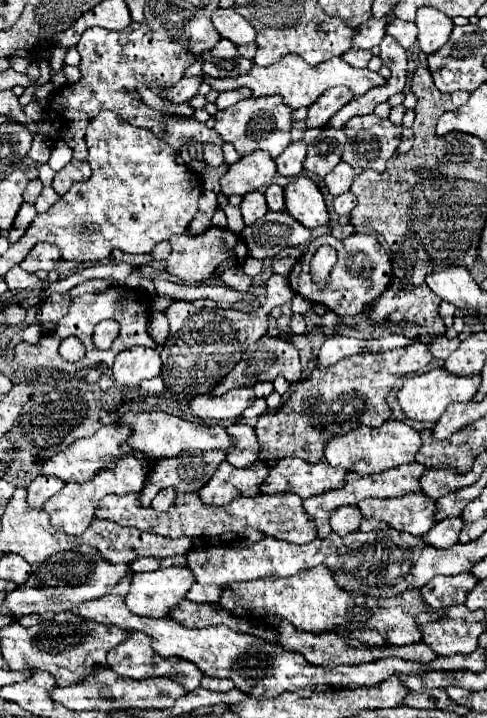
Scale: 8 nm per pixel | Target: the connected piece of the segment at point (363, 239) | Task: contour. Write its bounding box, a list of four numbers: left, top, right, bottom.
[286,232,392,316]

